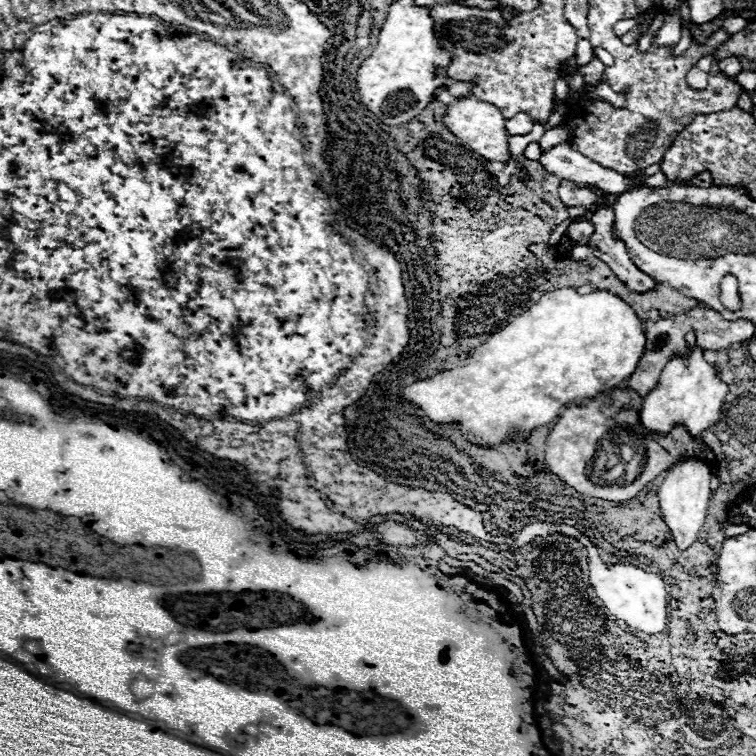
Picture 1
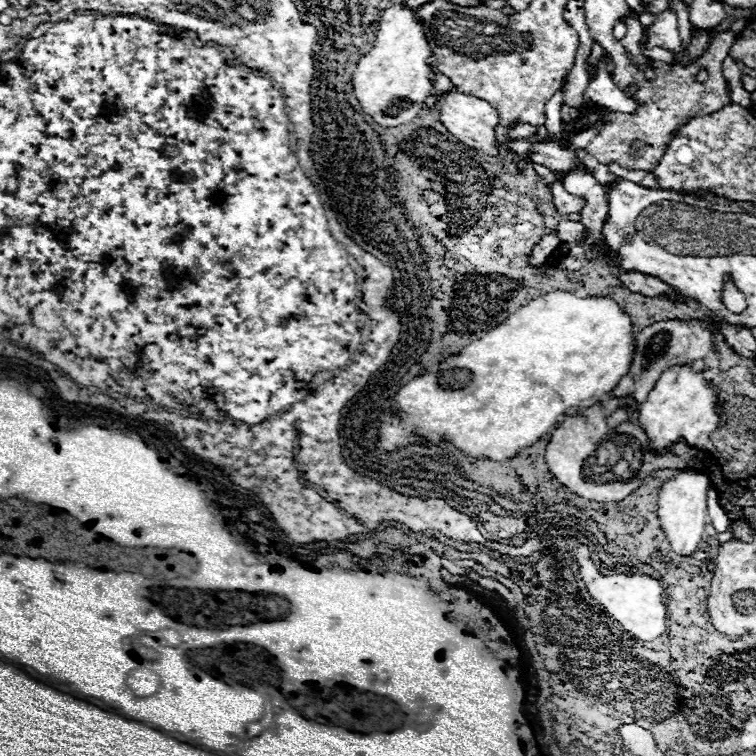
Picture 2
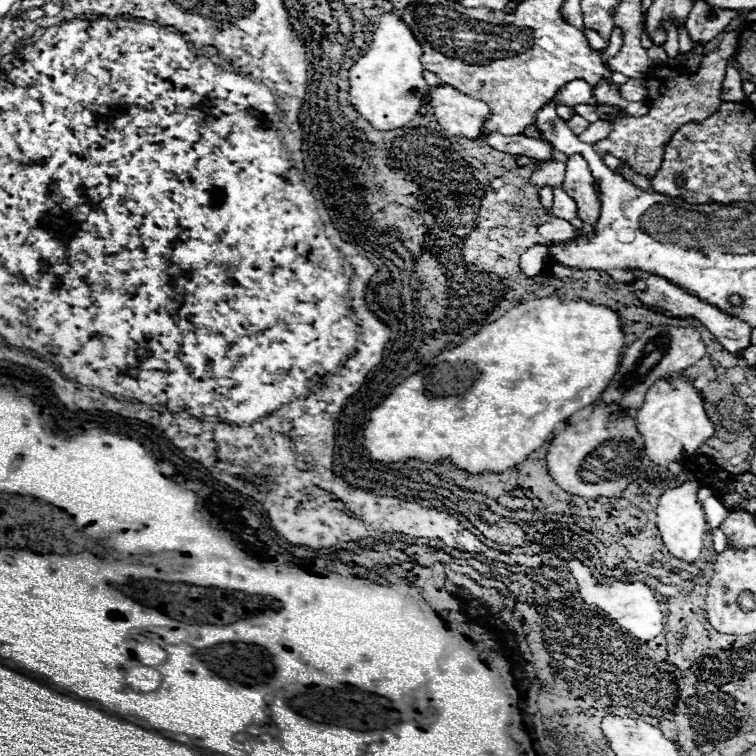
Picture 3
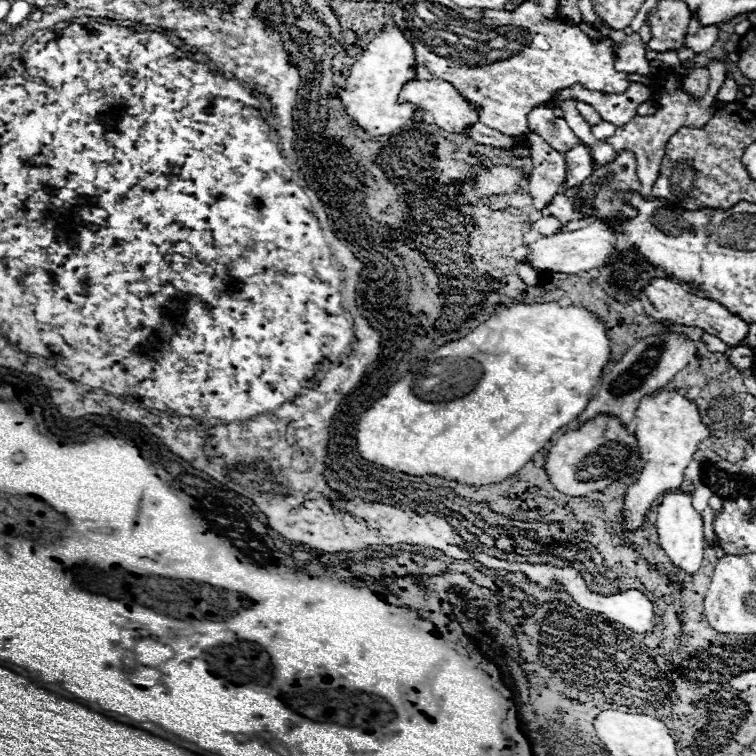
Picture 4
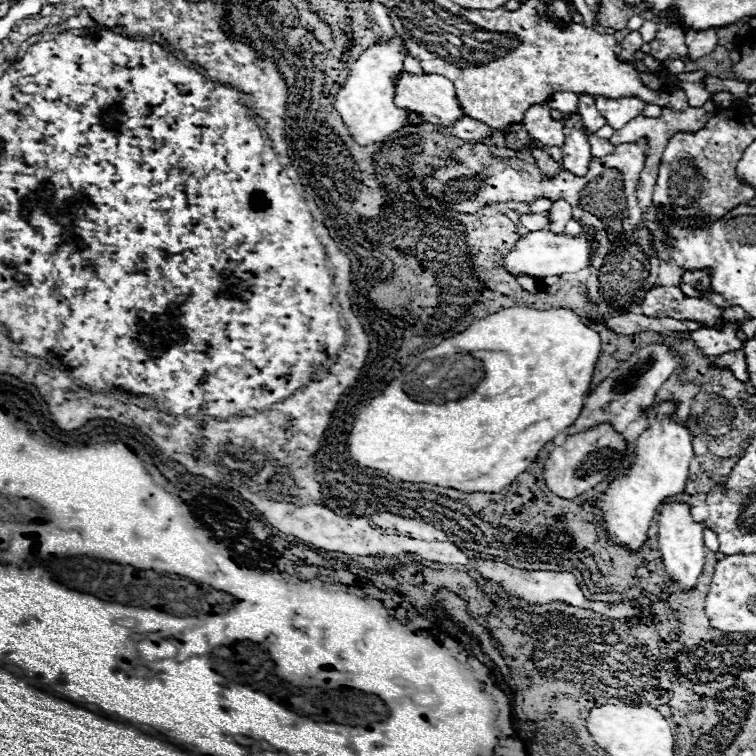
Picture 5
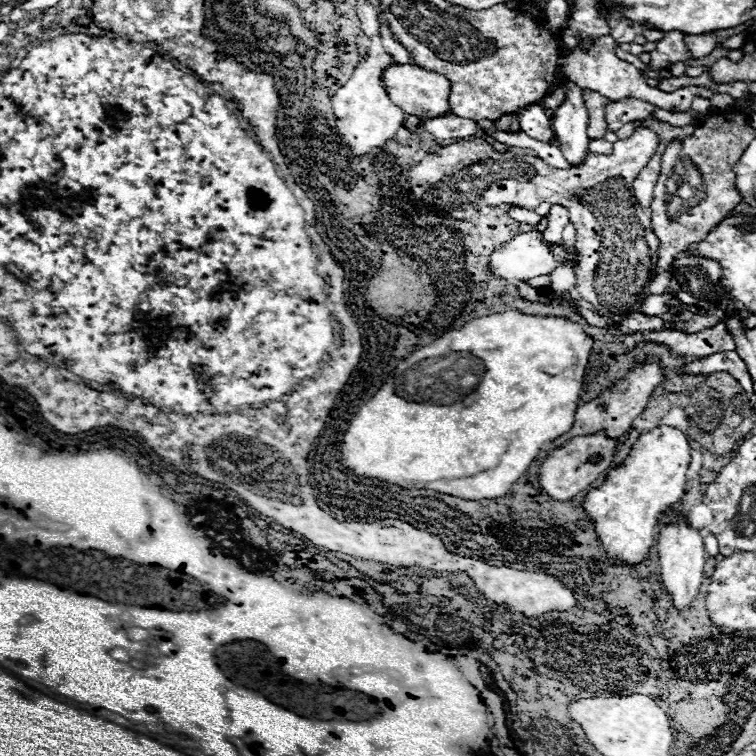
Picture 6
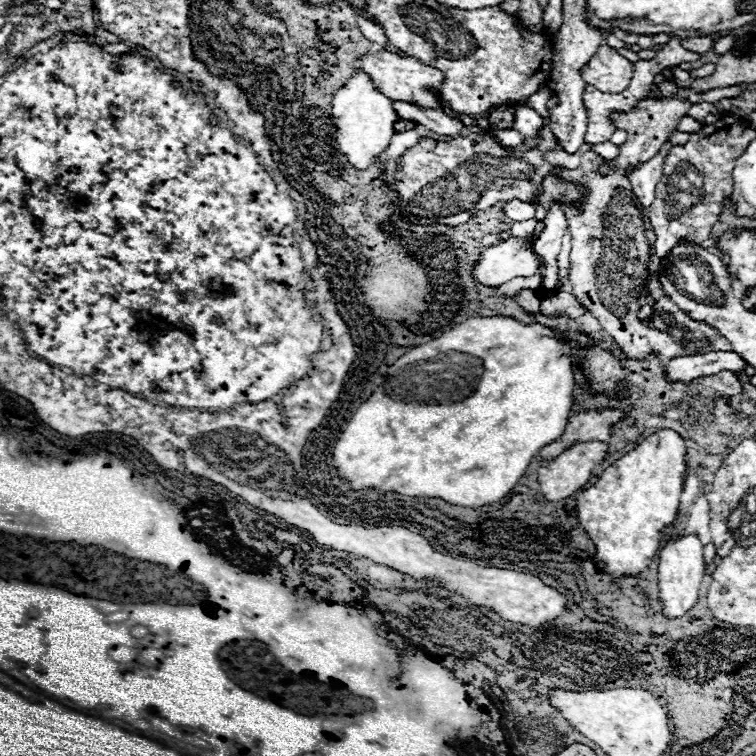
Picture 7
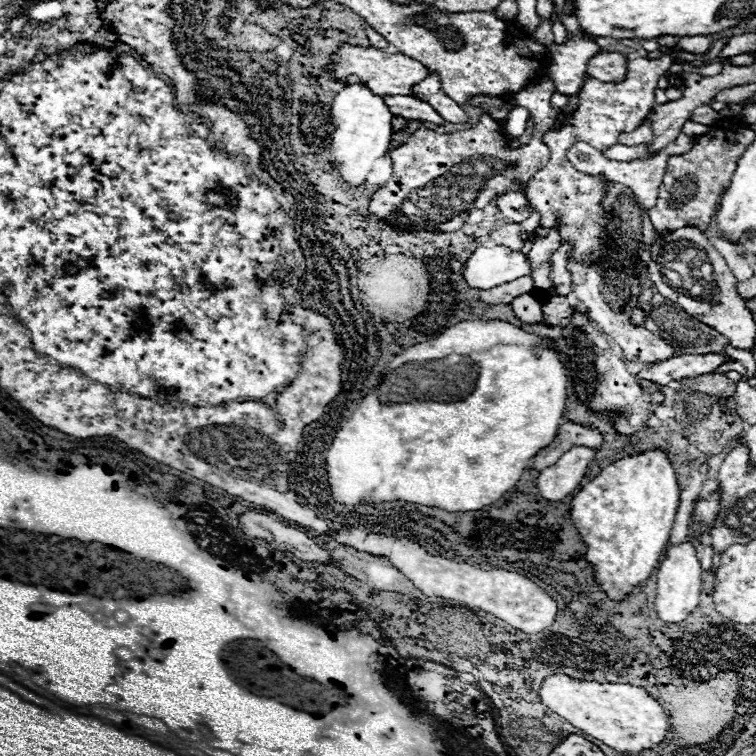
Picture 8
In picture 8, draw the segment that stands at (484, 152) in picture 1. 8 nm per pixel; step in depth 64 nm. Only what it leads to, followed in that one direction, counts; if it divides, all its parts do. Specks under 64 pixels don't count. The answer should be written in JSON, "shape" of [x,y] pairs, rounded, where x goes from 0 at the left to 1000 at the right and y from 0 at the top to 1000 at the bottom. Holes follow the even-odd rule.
{"shape":[[[452,58],[442,69],[442,82],[437,85],[437,93],[444,98],[447,106],[463,108],[474,103],[474,108],[487,114],[495,124],[537,124],[537,127],[545,127],[545,114],[561,106],[569,95],[563,87],[558,87],[553,79],[542,74],[513,71],[492,61],[479,63],[479,61],[460,61],[460,58]]]}

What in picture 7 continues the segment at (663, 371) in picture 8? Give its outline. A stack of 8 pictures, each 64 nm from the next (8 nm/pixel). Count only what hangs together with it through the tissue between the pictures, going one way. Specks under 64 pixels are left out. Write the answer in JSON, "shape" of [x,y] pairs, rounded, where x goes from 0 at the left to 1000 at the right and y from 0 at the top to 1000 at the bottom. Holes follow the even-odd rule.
{"shape":[[[934,466],[918,471],[894,471],[884,476],[878,497],[884,505],[913,505],[926,497],[950,495],[955,489],[979,495],[980,507],[991,507],[985,492],[985,479],[974,466]]]}

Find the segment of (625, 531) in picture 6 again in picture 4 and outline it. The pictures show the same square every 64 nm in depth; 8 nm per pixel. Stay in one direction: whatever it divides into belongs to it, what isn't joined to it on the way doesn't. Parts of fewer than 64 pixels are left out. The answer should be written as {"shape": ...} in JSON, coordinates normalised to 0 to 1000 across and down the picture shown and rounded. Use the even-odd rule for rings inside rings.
{"shape":[[[870,516],[868,524],[852,526],[841,542],[841,561],[844,598],[852,608],[852,616],[841,627],[841,638],[836,638],[825,653],[825,667],[820,672],[825,701],[844,701],[854,690],[854,677],[860,675],[865,661],[902,643],[905,622],[910,619],[923,585],[937,579],[937,566],[926,558],[921,534],[910,532],[897,519]]]}

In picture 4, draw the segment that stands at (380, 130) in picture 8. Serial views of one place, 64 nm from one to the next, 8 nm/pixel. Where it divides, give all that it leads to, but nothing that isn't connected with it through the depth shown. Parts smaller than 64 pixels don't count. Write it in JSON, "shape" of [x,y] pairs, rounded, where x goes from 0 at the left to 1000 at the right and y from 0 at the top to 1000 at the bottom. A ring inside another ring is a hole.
{"shape":[[[516,37],[513,42],[500,42],[495,53],[487,58],[481,71],[471,85],[463,90],[463,101],[458,106],[458,116],[450,122],[450,132],[455,148],[489,180],[508,180],[519,177],[524,169],[532,169],[545,159],[548,140],[545,138],[526,138],[529,116],[550,103],[542,93],[548,85],[548,63],[534,50],[526,37]]]}

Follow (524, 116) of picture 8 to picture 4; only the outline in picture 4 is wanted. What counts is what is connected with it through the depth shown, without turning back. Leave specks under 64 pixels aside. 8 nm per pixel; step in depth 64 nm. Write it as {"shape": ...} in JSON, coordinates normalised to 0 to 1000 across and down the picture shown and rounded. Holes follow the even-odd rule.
{"shape":[[[725,138],[709,140],[709,146],[701,146],[698,169],[701,169],[701,175],[720,183],[720,188],[725,188],[738,201],[749,201],[762,188],[767,188],[759,180],[759,175],[751,169],[749,159],[733,153],[733,143]]]}

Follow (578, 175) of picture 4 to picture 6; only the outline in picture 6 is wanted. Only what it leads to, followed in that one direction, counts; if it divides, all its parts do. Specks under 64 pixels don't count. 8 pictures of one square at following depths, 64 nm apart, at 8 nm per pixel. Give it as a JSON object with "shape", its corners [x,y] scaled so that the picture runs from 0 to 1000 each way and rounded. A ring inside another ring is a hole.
{"shape":[[[746,106],[738,111],[741,119],[749,122],[749,132],[741,143],[733,146],[728,156],[728,169],[735,175],[741,185],[741,198],[746,209],[759,217],[770,217],[778,201],[778,151],[770,132],[770,116]]]}

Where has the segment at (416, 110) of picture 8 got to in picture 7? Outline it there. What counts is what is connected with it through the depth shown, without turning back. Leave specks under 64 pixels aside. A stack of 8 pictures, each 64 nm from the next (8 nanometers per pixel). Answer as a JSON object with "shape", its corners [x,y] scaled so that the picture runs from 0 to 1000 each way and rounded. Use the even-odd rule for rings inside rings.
{"shape":[[[521,132],[521,146],[524,151],[529,151],[532,159],[558,164],[582,180],[603,180],[611,172],[611,164],[603,156],[590,153],[585,146],[550,140],[548,135],[532,135],[532,132]]]}

